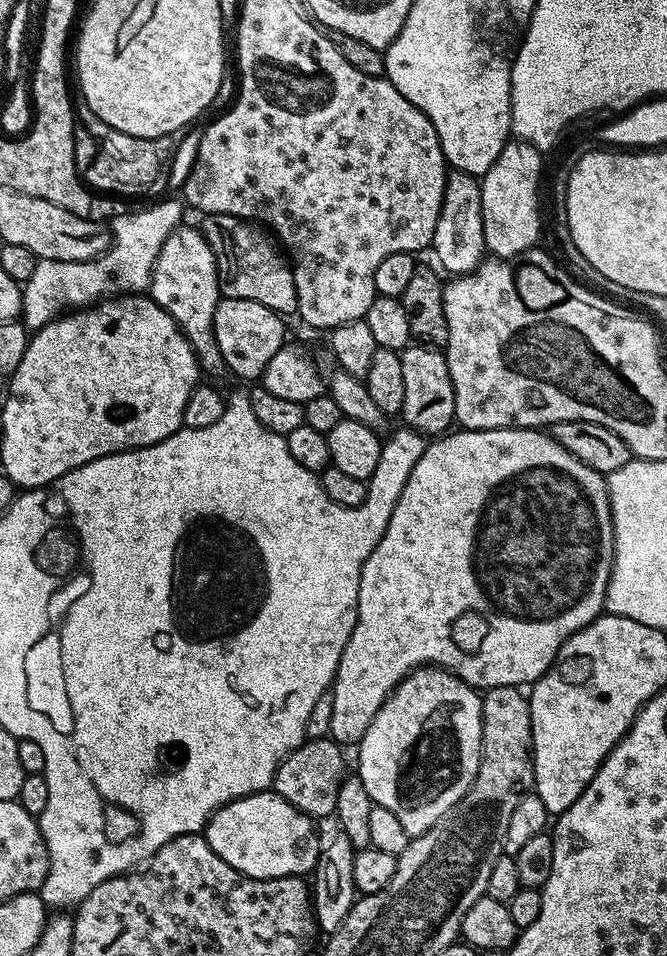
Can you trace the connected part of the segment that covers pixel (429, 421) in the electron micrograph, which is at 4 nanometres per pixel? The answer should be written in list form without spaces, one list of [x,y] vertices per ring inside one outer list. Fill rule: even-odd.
[[[413,343],[400,352],[400,357],[406,389],[406,402],[402,402],[400,411],[403,423],[428,438],[447,433],[453,427],[456,411],[454,386],[450,382],[450,370],[443,351],[427,344]]]

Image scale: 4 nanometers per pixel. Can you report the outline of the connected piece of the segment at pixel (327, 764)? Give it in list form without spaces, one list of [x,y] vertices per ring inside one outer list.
[[[331,738],[323,740],[305,739],[303,744],[281,760],[272,779],[272,788],[282,798],[286,798],[294,806],[313,818],[331,817],[338,802],[338,786],[342,786],[346,775],[344,769],[345,749]]]

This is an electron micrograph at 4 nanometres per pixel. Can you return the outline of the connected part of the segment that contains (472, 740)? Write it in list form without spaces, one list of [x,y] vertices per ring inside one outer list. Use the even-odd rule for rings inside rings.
[[[421,666],[413,670],[389,694],[386,702],[382,702],[378,714],[374,714],[374,722],[370,722],[370,730],[366,730],[366,734],[360,740],[358,745],[358,751],[360,751],[360,769],[358,769],[358,775],[362,786],[366,786],[366,794],[370,794],[375,807],[390,810],[390,814],[398,817],[398,822],[402,822],[402,830],[406,830],[409,838],[426,834],[426,830],[434,827],[470,790],[470,786],[478,774],[478,766],[480,765],[480,743],[482,742],[482,726],[484,725],[484,715],[480,709],[481,703],[481,693],[477,689],[471,688],[466,682],[459,680],[452,672],[446,672],[439,666]]]

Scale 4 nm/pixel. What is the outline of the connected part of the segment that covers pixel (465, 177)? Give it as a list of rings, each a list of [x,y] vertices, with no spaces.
[[[449,171],[442,206],[438,214],[438,226],[434,226],[434,238],[430,248],[431,251],[436,251],[437,262],[435,263],[445,273],[448,271],[448,274],[452,276],[475,272],[481,260],[485,259],[482,198],[480,197],[480,180],[477,177],[465,172]]]

